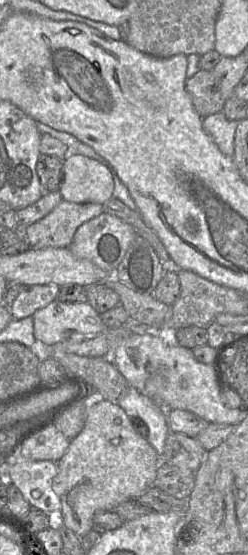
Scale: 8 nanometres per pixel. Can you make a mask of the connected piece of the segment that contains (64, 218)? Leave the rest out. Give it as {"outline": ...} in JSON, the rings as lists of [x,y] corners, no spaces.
{"outline":[[[62,200],[45,217],[29,225],[23,231],[23,238],[33,249],[69,248],[77,229],[101,213],[103,204]]]}

